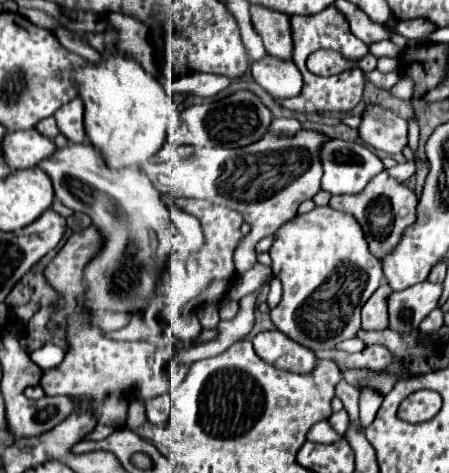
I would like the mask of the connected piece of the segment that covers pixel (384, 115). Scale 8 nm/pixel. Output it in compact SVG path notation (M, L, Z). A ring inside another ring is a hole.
M373 105L363 113L359 135L377 151L385 151L391 155L403 153L407 145L407 121L387 109Z

